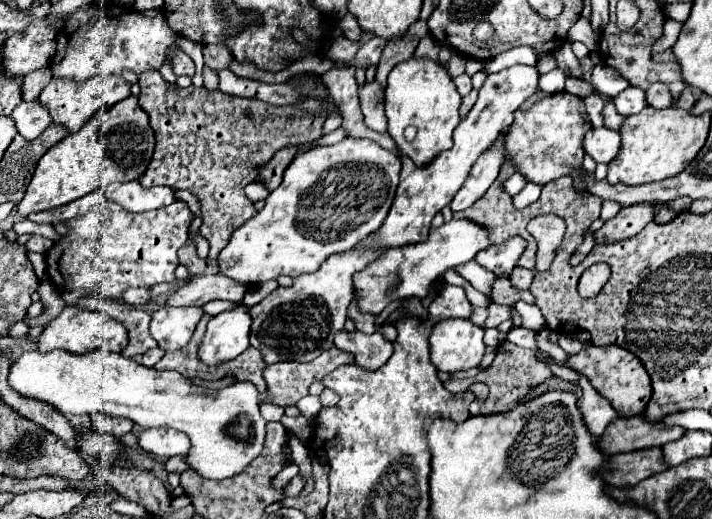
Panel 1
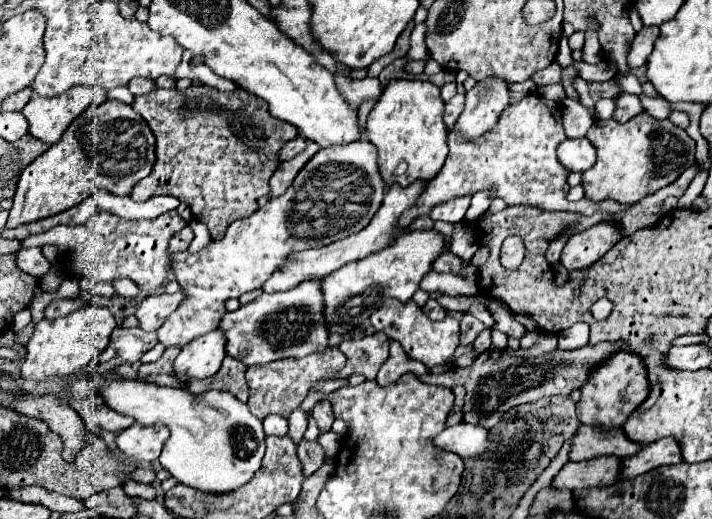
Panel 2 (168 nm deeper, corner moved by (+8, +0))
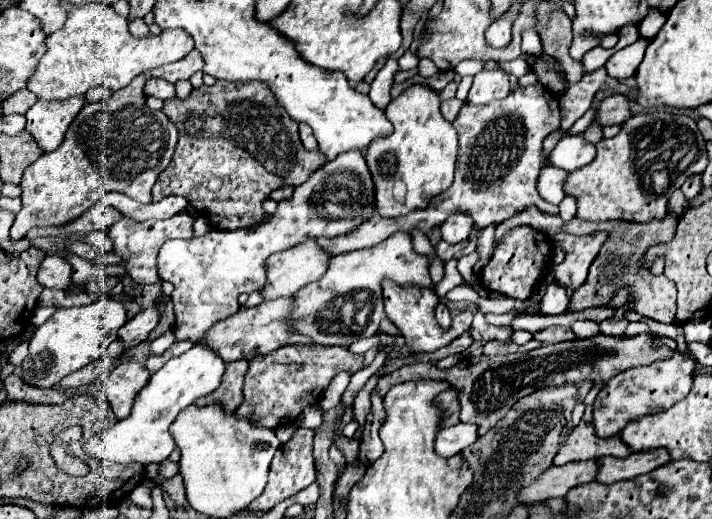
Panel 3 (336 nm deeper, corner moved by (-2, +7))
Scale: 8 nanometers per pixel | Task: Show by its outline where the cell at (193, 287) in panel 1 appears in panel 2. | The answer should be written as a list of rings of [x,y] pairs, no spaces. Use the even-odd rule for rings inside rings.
[[[178,291],[174,295],[168,295],[168,293],[154,293],[154,295],[148,295],[138,311],[136,311],[136,317],[140,321],[140,329],[144,331],[154,331],[156,327],[160,327],[160,323],[184,301],[184,291]]]

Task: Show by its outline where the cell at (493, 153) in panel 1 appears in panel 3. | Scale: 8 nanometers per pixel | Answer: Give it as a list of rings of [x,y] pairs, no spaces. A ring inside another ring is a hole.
[[[454,212],[448,216],[448,220],[442,224],[440,232],[442,232],[442,240],[446,240],[448,244],[458,244],[468,240],[472,230],[472,222],[468,214],[462,212]]]

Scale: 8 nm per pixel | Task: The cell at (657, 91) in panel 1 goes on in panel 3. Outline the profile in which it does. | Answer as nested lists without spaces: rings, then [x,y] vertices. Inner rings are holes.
[[[620,94],[604,98],[598,104],[598,112],[596,112],[594,122],[602,128],[612,126],[612,124],[624,124],[630,118],[628,104],[630,104],[630,100],[626,96],[620,96]]]

